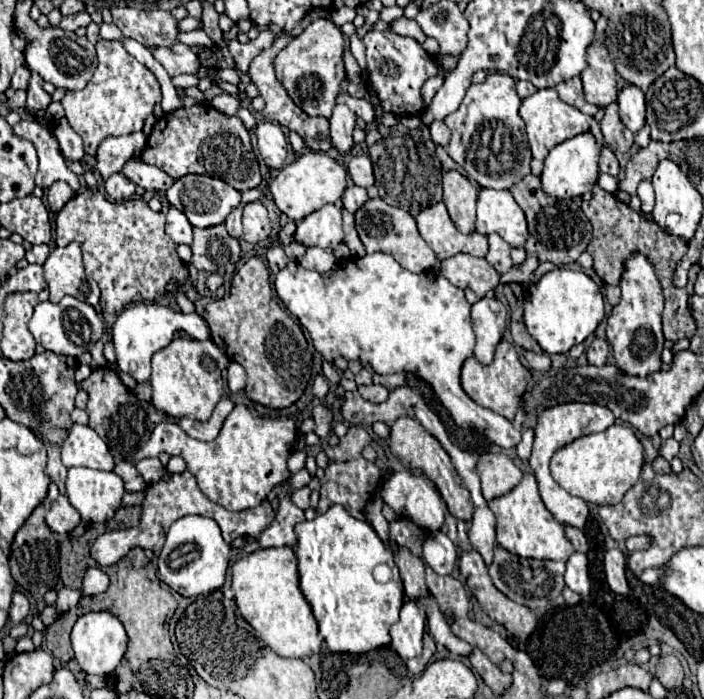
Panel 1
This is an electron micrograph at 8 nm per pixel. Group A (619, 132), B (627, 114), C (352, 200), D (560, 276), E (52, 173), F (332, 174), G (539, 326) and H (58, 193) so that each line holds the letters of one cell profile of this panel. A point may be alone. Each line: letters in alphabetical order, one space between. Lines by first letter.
A
B
C
D G
E
F
H

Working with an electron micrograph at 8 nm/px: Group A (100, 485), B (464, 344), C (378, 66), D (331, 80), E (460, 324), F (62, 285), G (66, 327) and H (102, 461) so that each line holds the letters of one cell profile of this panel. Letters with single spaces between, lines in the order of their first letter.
A
B E
C
D
F
G
H

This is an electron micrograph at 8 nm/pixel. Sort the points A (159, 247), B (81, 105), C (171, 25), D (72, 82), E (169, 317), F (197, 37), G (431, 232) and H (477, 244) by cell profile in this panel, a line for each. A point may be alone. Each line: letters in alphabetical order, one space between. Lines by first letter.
A
B
C
D
E
F
G H

